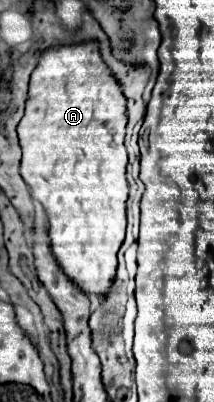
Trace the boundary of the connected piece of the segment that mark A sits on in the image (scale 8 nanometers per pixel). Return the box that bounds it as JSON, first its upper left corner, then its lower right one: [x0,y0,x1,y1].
[18,41,128,299]

